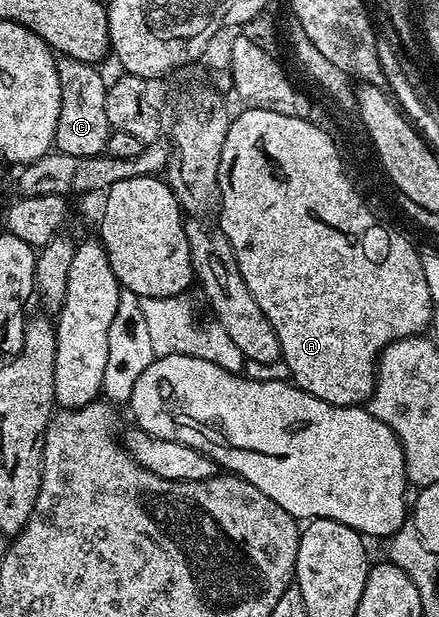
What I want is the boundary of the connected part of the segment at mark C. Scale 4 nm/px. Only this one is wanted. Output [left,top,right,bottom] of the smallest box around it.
[55,57,110,157]

